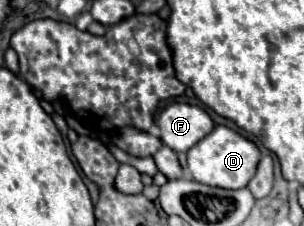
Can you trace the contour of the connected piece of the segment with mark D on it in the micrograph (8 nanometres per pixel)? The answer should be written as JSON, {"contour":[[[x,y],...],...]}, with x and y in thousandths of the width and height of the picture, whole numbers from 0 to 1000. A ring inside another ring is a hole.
{"contour":[[[711,558],[684,602],[671,602],[645,646],[618,664],[618,752],[632,796],[750,841],[803,832],[829,796],[849,708],[855,708],[849,646],[829,619],[783,593],[776,575],[757,575],[750,558]]]}

